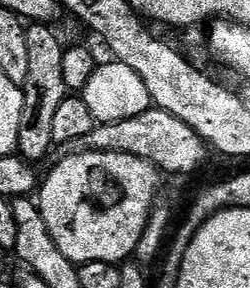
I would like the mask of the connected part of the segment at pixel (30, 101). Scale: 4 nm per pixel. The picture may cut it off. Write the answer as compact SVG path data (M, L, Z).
M33 23L26 28L27 47L31 51L27 83L23 87L23 115L19 119L19 139L16 152L30 163L38 163L54 148L51 126L55 123L55 110L67 95L63 83L63 55L66 46L57 38L56 28Z

